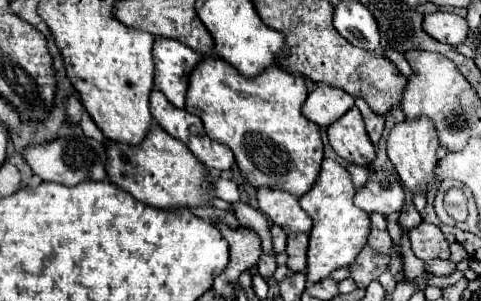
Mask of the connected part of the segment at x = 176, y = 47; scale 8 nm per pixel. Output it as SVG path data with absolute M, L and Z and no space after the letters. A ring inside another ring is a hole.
M157 38L153 44L155 88L161 90L175 108L185 108L189 74L201 60L197 52L177 40Z

